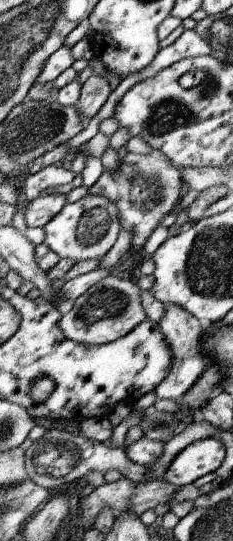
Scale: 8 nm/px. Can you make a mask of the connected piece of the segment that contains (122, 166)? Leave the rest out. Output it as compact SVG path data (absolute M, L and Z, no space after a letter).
M152 148L146 154L127 152L115 170L106 168L91 187L90 193L116 204L121 227L133 235L128 256L143 248L163 218L177 206L183 184L182 174L180 167L175 166L159 149Z

